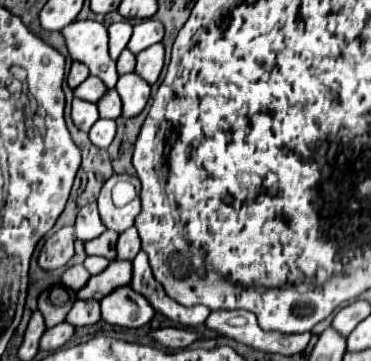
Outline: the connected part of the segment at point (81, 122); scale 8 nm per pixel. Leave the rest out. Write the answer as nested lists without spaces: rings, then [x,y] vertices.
[[[74,98],[74,102],[72,102],[72,120],[74,120],[74,124],[76,124],[80,130],[88,132],[98,118],[100,118],[100,116],[98,116],[96,104],[86,102],[86,100],[80,100],[80,98]]]

